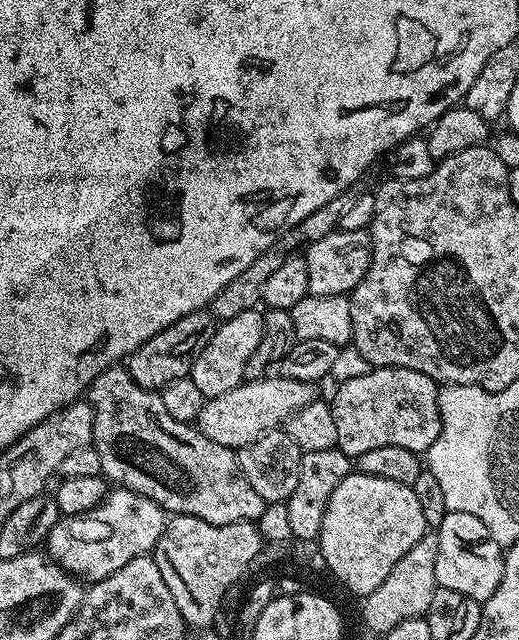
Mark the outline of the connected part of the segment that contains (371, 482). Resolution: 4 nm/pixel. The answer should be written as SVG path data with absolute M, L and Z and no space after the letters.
M352 471L330 494L330 502L326 506L326 514L322 518L322 530L318 541L322 550L322 558L325 559L327 571L336 575L357 598L369 596L398 566L398 558L422 538L428 528L426 518L422 518L422 505L410 484L402 482L386 482L386 478L374 478L370 474Z

